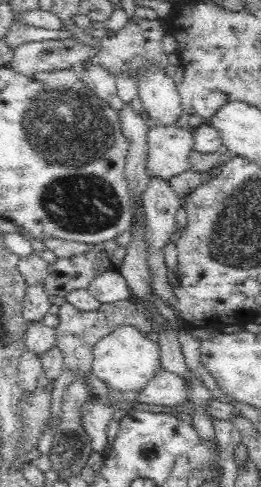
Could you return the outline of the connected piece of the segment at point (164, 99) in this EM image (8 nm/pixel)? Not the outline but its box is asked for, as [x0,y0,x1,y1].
[135,68,183,126]

